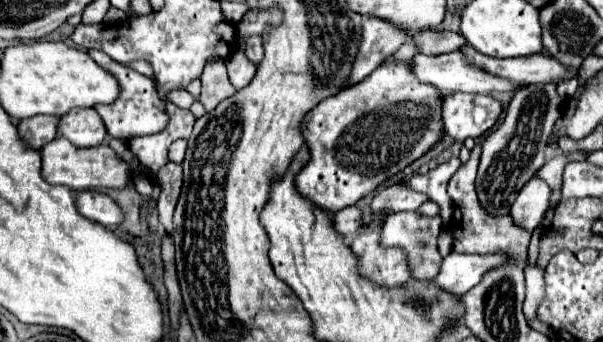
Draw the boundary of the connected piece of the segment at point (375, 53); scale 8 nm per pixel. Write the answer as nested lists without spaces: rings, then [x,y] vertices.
[[[364,16],[362,44],[348,84],[364,80],[372,70],[376,70],[390,54],[394,54],[408,40],[410,36],[406,36],[406,32],[402,32],[402,28],[398,28],[396,24],[390,24],[388,20],[378,20],[376,16]]]

